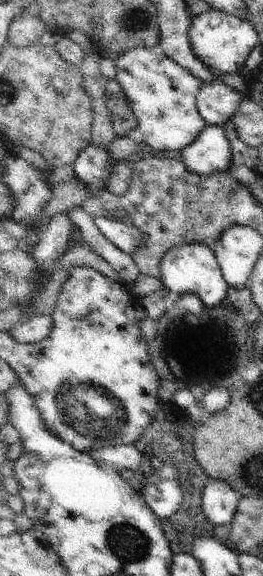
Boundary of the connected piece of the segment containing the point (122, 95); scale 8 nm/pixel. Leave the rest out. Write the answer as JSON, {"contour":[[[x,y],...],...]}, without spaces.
{"contour":[[[117,78],[111,79],[109,82],[107,96],[118,136],[130,136],[140,124],[139,116],[133,109],[133,104],[126,94],[124,85]]]}

